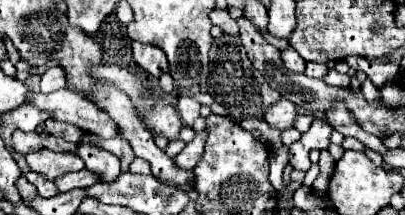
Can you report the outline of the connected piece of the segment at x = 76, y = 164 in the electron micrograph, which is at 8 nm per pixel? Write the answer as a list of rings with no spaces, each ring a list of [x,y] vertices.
[[[50,149],[28,153],[26,163],[30,171],[36,171],[46,179],[56,179],[60,175],[80,171],[84,167],[82,159],[76,153],[54,153]]]

